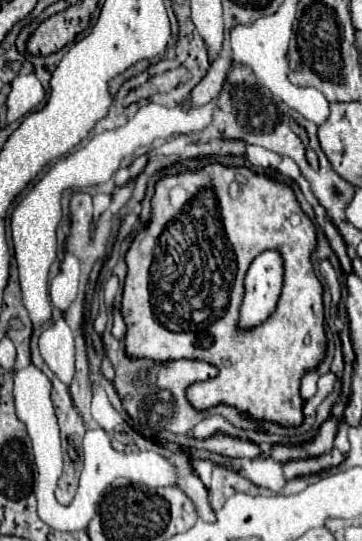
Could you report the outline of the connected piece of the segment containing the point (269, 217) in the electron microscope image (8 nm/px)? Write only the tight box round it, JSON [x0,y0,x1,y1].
[121,163,327,427]

